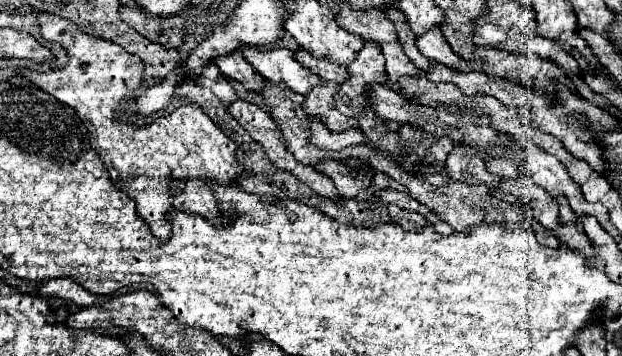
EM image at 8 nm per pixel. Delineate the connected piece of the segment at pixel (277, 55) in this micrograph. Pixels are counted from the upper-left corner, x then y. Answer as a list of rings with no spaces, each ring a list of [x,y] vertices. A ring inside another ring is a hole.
[[[241,47],[241,55],[255,67],[259,75],[267,81],[277,81],[293,89],[293,93],[307,95],[315,85],[321,83],[317,75],[305,69],[301,63],[293,59],[289,49],[275,47]]]

